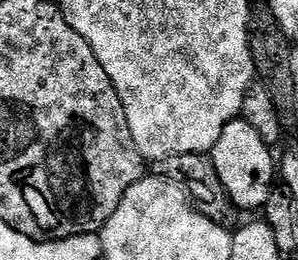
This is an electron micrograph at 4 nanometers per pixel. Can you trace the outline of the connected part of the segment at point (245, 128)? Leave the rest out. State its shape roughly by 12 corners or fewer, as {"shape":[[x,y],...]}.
{"shape":[[238,117],[211,154],[242,212],[264,208],[275,155]]}

